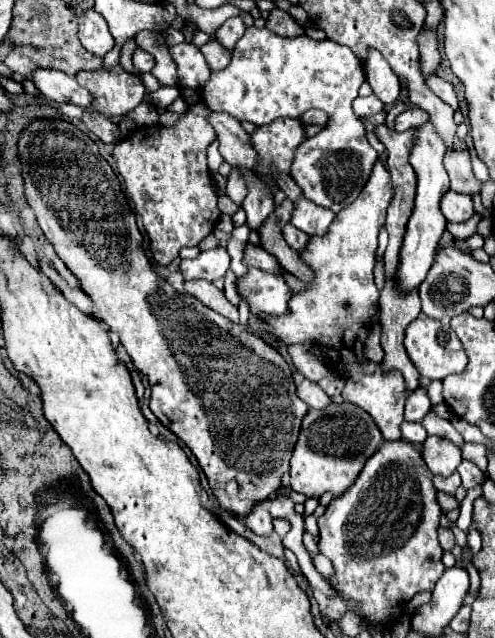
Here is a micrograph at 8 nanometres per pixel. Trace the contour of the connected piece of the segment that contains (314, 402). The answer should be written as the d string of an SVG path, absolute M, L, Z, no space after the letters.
M303 379L299 385L297 385L297 395L301 401L305 401L311 409L323 409L331 403L329 395L313 381L309 379Z

